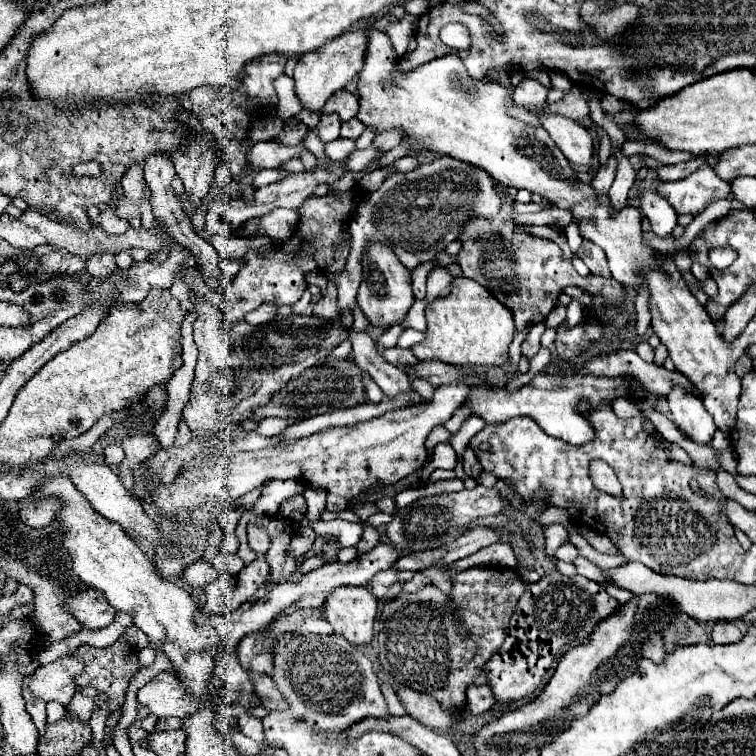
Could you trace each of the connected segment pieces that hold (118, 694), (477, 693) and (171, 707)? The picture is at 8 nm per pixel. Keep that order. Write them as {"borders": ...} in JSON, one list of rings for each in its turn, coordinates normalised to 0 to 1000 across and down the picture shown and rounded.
{"borders":[[[[156,844],[148,854],[140,854],[140,857],[122,857],[122,854],[103,854],[98,862],[93,862],[95,868],[103,868],[111,878],[111,886],[108,892],[101,897],[101,907],[111,910],[111,907],[124,907],[130,915],[140,918],[143,929],[140,929],[140,937],[143,937],[143,947],[148,947],[148,942],[153,939],[161,939],[164,937],[164,918],[167,918],[167,910],[169,910],[169,902],[172,897],[185,886],[185,878],[183,878],[183,862],[180,857],[175,857],[164,844]]],[[[622,907],[616,918],[619,918],[619,939],[624,944],[640,944],[653,937],[653,918],[646,907]]],[[[214,889],[201,902],[196,902],[183,915],[183,929],[193,931],[209,950],[246,950],[246,944],[257,944],[257,939],[262,939],[262,929],[257,929],[257,923],[246,918],[241,899],[230,897],[230,892],[225,889]]]]}

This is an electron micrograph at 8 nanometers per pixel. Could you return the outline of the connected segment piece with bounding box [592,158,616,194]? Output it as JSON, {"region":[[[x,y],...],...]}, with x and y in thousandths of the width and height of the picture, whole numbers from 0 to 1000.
{"region":[[[807,209],[807,212],[804,212],[804,220],[796,220],[796,222],[791,225],[791,230],[786,233],[786,238],[783,238],[783,243],[791,246],[788,254],[791,254],[791,257],[804,254],[807,246],[810,246],[810,241],[812,241],[812,233],[815,233],[815,212]]]}

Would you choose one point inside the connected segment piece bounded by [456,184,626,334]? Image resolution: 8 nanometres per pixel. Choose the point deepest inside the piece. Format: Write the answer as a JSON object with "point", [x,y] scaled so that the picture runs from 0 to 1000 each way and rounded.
{"point":[696,361]}

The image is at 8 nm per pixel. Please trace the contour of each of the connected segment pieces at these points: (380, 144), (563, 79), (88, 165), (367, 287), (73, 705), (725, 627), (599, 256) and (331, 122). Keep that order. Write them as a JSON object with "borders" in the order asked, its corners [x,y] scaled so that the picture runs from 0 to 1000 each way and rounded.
{"borders":[[[[511,172],[511,175],[505,175],[505,177],[500,177],[497,183],[495,183],[495,188],[492,188],[492,193],[505,204],[505,201],[513,201],[513,198],[519,198],[521,193],[526,193],[529,188],[532,188],[532,175],[524,175],[521,177],[521,172]]],[[[728,91],[726,98],[729,99],[729,102],[731,101],[729,107],[730,114],[743,119],[745,122],[750,122],[761,114],[761,111],[754,107],[751,101],[749,101],[749,98],[746,97],[734,93],[733,101],[733,91]]],[[[108,214],[108,217],[98,220],[95,228],[101,233],[130,233],[135,228],[135,222],[130,220],[130,214]]],[[[495,320],[495,325],[484,331],[484,352],[479,352],[474,405],[481,410],[492,431],[516,434],[521,429],[534,426],[545,402],[548,402],[548,389],[545,389],[542,357],[532,352],[532,347],[524,341],[524,336],[513,325],[500,325],[500,320]]],[[[101,915],[98,923],[95,923],[95,929],[93,929],[93,934],[90,934],[90,939],[93,939],[98,947],[103,947],[103,952],[116,955],[119,947],[122,947],[124,934],[127,934],[127,931],[124,931],[124,923],[114,923],[114,921],[108,921],[106,915]]],[[[947,823],[939,841],[944,852],[971,852],[981,847],[981,836],[971,823]]],[[[770,320],[767,331],[765,331],[767,344],[780,354],[783,362],[794,362],[794,365],[807,365],[804,349],[802,349],[802,336],[794,325],[786,325],[783,320]]],[[[431,151],[423,156],[421,164],[421,180],[426,188],[439,188],[444,185],[444,172],[450,169],[450,153],[447,151]]]]}

